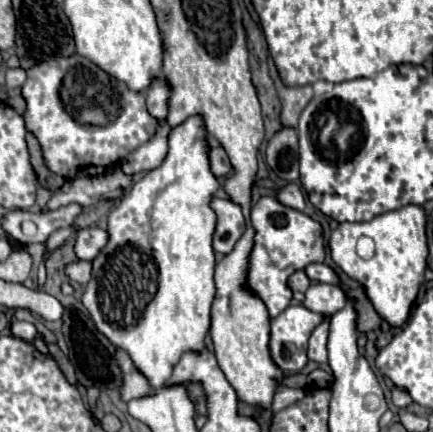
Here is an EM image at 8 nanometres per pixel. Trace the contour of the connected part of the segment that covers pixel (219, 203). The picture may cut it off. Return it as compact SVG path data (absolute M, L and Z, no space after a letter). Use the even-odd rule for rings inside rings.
M213 198L211 208L217 214L217 228L213 234L213 250L221 254L233 252L237 240L245 232L245 216L241 206L229 198Z

